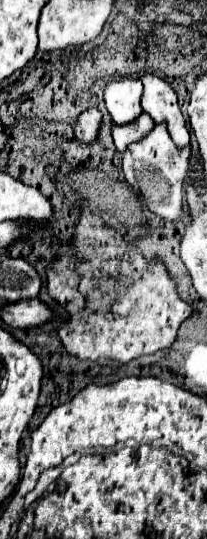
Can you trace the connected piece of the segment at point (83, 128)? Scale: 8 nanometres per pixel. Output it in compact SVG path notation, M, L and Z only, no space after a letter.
M88 108L78 116L76 122L76 138L80 142L92 142L98 136L100 120L98 120L98 108Z

